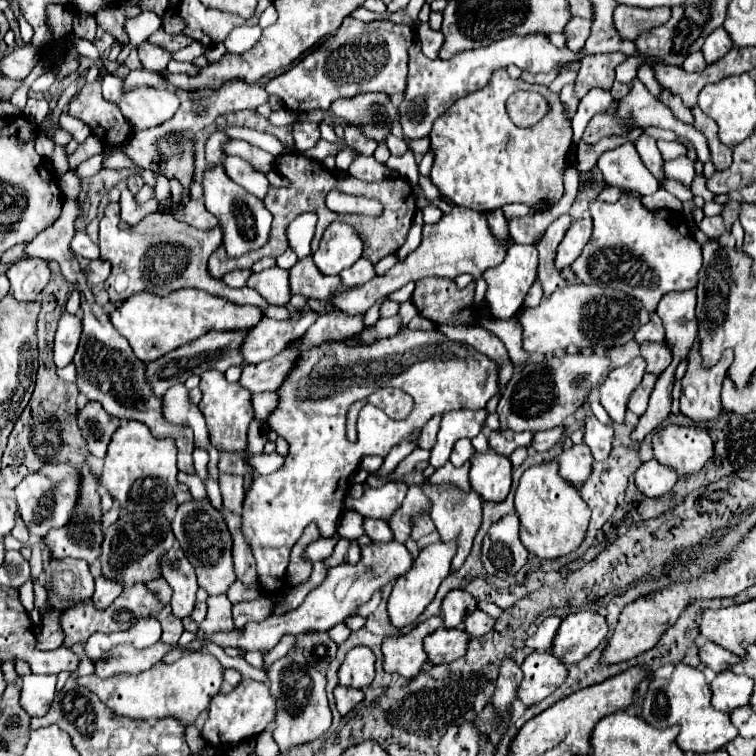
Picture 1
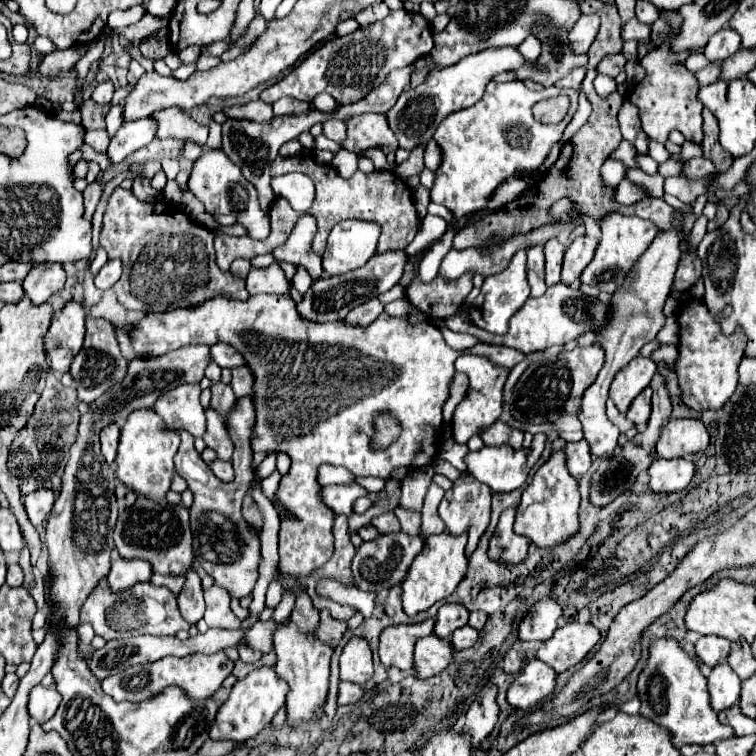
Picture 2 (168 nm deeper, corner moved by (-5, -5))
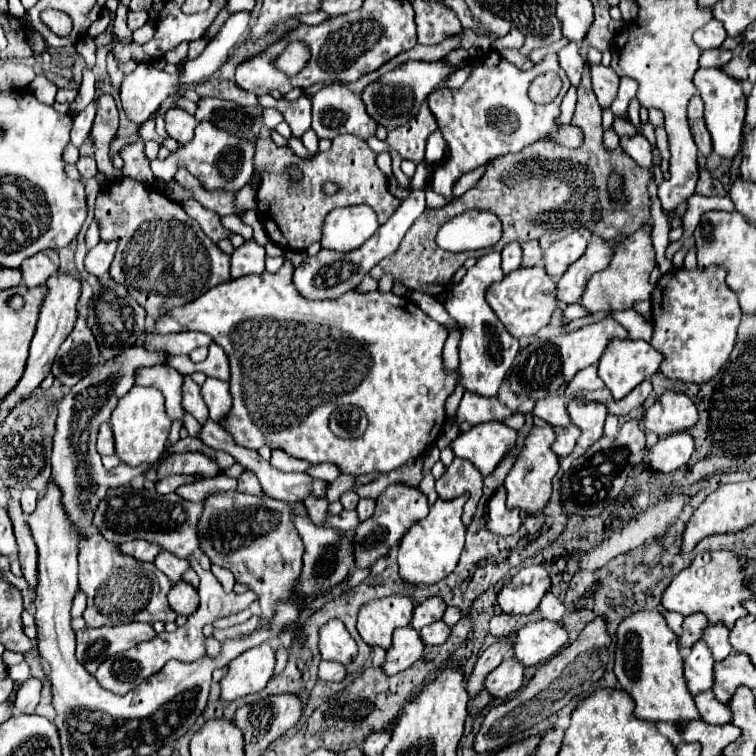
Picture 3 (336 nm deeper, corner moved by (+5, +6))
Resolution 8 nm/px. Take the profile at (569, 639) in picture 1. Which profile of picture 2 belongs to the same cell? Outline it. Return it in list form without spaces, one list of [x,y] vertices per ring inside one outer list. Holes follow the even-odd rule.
[[[573,621],[559,627],[555,635],[539,647],[537,657],[549,667],[553,667],[557,673],[563,673],[569,667],[581,663],[599,639],[601,633],[595,625],[581,625]]]

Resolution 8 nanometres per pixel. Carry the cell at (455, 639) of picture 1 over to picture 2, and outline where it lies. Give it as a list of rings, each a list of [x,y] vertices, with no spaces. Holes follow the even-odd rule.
[[[427,635],[419,639],[415,645],[415,669],[417,669],[417,675],[423,679],[445,671],[451,659],[453,659],[453,647],[449,639]]]

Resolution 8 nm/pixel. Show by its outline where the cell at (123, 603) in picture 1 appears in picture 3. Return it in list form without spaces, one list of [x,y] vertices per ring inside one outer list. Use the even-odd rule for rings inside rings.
[[[99,532],[87,534],[79,542],[79,588],[87,594],[83,618],[87,626],[117,626],[129,622],[175,622],[167,594],[173,582],[151,562],[139,562],[123,554],[117,544],[107,542]]]

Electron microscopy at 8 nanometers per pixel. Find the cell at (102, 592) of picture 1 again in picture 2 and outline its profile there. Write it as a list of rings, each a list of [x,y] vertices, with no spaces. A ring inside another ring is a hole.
[[[115,555],[111,561],[111,571],[107,575],[111,591],[127,591],[135,583],[147,581],[151,577],[151,565],[147,561],[127,561]]]

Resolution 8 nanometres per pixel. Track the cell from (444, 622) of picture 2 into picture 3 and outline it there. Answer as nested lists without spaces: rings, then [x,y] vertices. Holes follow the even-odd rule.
[[[427,598],[425,602],[421,602],[421,604],[415,606],[413,620],[409,622],[409,626],[415,628],[415,630],[421,630],[423,626],[441,620],[445,608],[447,608],[447,606],[445,606],[445,602],[443,602],[441,598]]]

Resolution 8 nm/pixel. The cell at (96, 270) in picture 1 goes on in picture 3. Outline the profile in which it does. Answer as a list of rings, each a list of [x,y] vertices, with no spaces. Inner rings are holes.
[[[99,242],[95,248],[91,248],[85,256],[85,268],[89,274],[101,278],[103,274],[109,272],[109,266],[113,262],[113,256],[115,256],[115,250],[117,250],[117,242]]]

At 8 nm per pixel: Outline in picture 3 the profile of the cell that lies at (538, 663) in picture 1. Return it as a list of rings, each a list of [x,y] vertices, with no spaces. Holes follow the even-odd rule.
[[[505,658],[489,676],[485,676],[485,690],[493,698],[509,698],[523,686],[523,666],[513,660]]]

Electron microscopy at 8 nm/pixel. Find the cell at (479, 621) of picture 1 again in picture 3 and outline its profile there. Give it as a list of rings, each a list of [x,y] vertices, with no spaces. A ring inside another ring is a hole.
[[[439,620],[439,622],[433,622],[433,624],[425,626],[425,628],[421,628],[419,636],[421,636],[425,646],[439,646],[439,644],[443,644],[447,640],[449,632],[451,632],[451,628],[445,622]]]

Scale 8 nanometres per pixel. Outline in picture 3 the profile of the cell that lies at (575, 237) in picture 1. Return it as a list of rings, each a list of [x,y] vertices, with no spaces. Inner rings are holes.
[[[573,232],[569,236],[565,236],[563,240],[557,240],[549,246],[549,250],[543,254],[543,264],[545,264],[545,272],[559,280],[565,270],[585,252],[587,242],[579,232]]]

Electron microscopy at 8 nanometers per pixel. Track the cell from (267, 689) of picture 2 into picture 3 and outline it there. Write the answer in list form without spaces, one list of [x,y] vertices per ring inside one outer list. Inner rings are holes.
[[[263,642],[229,662],[229,672],[221,680],[221,698],[237,700],[267,686],[275,668],[275,650]]]

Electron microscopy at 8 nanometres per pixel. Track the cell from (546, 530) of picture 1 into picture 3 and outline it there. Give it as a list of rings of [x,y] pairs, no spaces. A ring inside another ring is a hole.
[[[533,426],[531,432],[525,436],[523,450],[519,452],[513,468],[509,470],[505,478],[505,490],[507,490],[507,504],[509,508],[519,506],[523,512],[539,512],[545,508],[551,496],[551,480],[559,470],[559,458],[553,454],[551,444],[555,442],[553,426]]]

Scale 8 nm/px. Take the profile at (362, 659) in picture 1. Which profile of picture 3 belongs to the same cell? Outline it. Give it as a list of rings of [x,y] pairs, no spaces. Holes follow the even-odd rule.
[[[329,620],[319,628],[319,652],[323,660],[349,664],[357,656],[357,644],[341,620]]]

